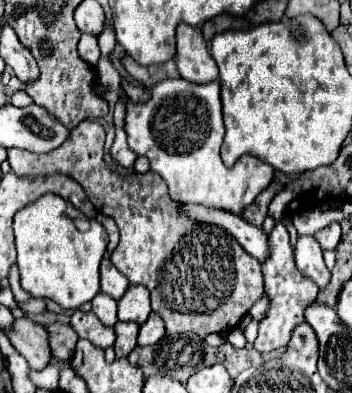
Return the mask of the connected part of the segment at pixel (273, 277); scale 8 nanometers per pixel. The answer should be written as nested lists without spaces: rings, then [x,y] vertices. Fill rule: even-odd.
[[[277,222],[275,230],[269,234],[269,244],[271,244],[271,254],[269,254],[269,260],[263,264],[263,282],[265,282],[265,290],[271,296],[271,308],[267,312],[267,318],[261,320],[259,336],[255,340],[255,350],[261,354],[287,346],[293,328],[305,322],[303,312],[311,302],[315,302],[317,292],[319,292],[317,284],[313,284],[313,280],[305,278],[297,270],[295,260],[293,260],[293,248],[289,242],[289,232],[281,222]]]

